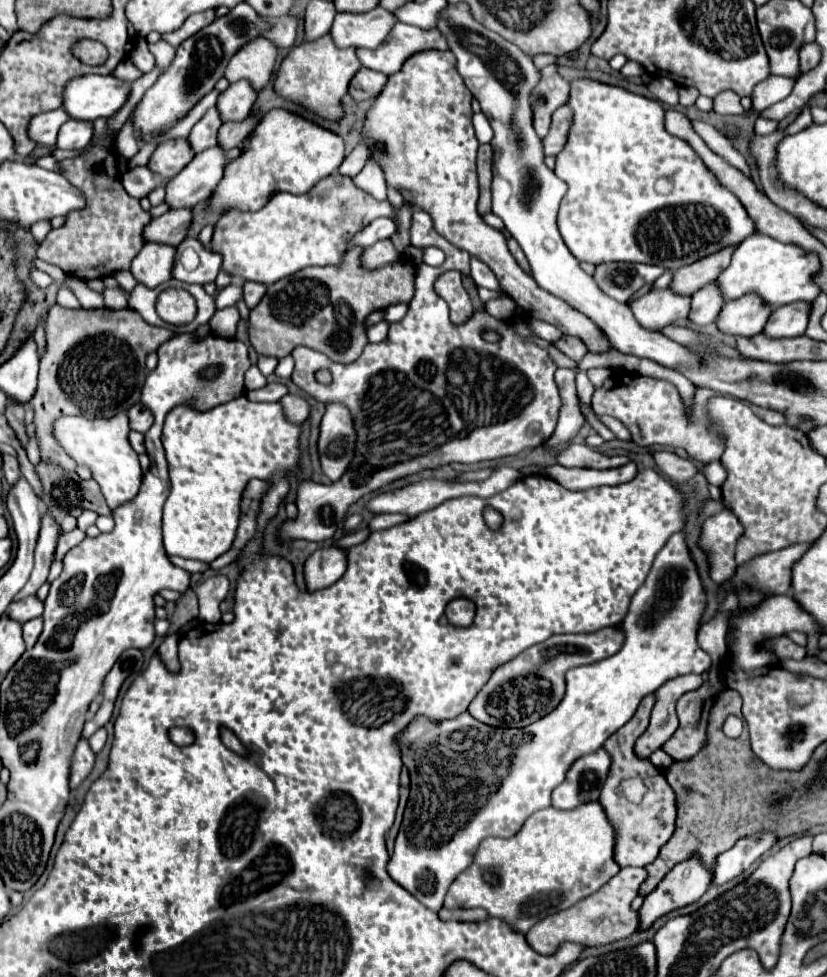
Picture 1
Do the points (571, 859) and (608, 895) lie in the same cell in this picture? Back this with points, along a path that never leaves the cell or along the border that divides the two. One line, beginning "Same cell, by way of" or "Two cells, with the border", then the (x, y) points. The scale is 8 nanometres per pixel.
Two cells, with the border (530, 930), (539, 920), (566, 910), (574, 906), (579, 900), (583, 900), (583, 898), (598, 892), (601, 886), (604, 886), (619, 873), (620, 867)

